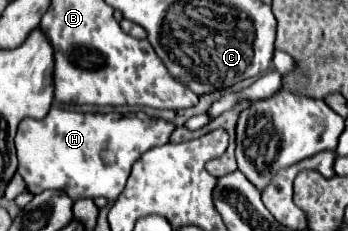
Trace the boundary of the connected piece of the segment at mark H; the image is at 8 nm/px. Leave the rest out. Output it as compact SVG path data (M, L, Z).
M50 109L50 113L38 121L38 119L24 119L16 133L16 151L18 151L18 173L26 181L26 189L32 195L38 195L46 189L62 189L72 199L82 197L108 197L110 201L116 201L122 193L126 179L130 175L132 165L146 153L148 149L156 145L168 143L170 133L174 131L172 123L166 123L162 119L152 119L146 113L131 113L126 116L117 113L107 115L84 115L74 111L62 111L62 109Z

